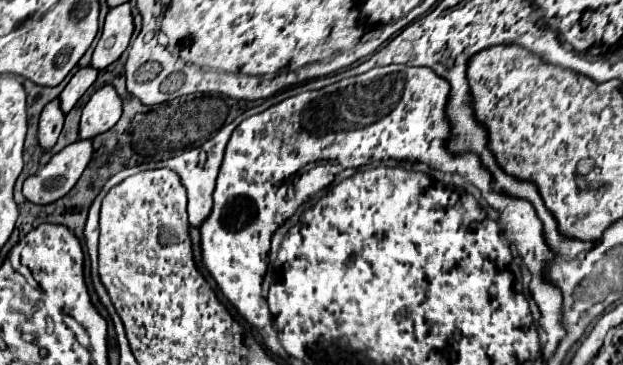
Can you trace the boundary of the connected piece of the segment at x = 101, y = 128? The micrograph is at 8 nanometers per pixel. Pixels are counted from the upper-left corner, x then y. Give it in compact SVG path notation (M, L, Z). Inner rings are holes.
M111 85L101 87L91 95L81 111L79 139L93 139L109 131L121 117L121 99Z

